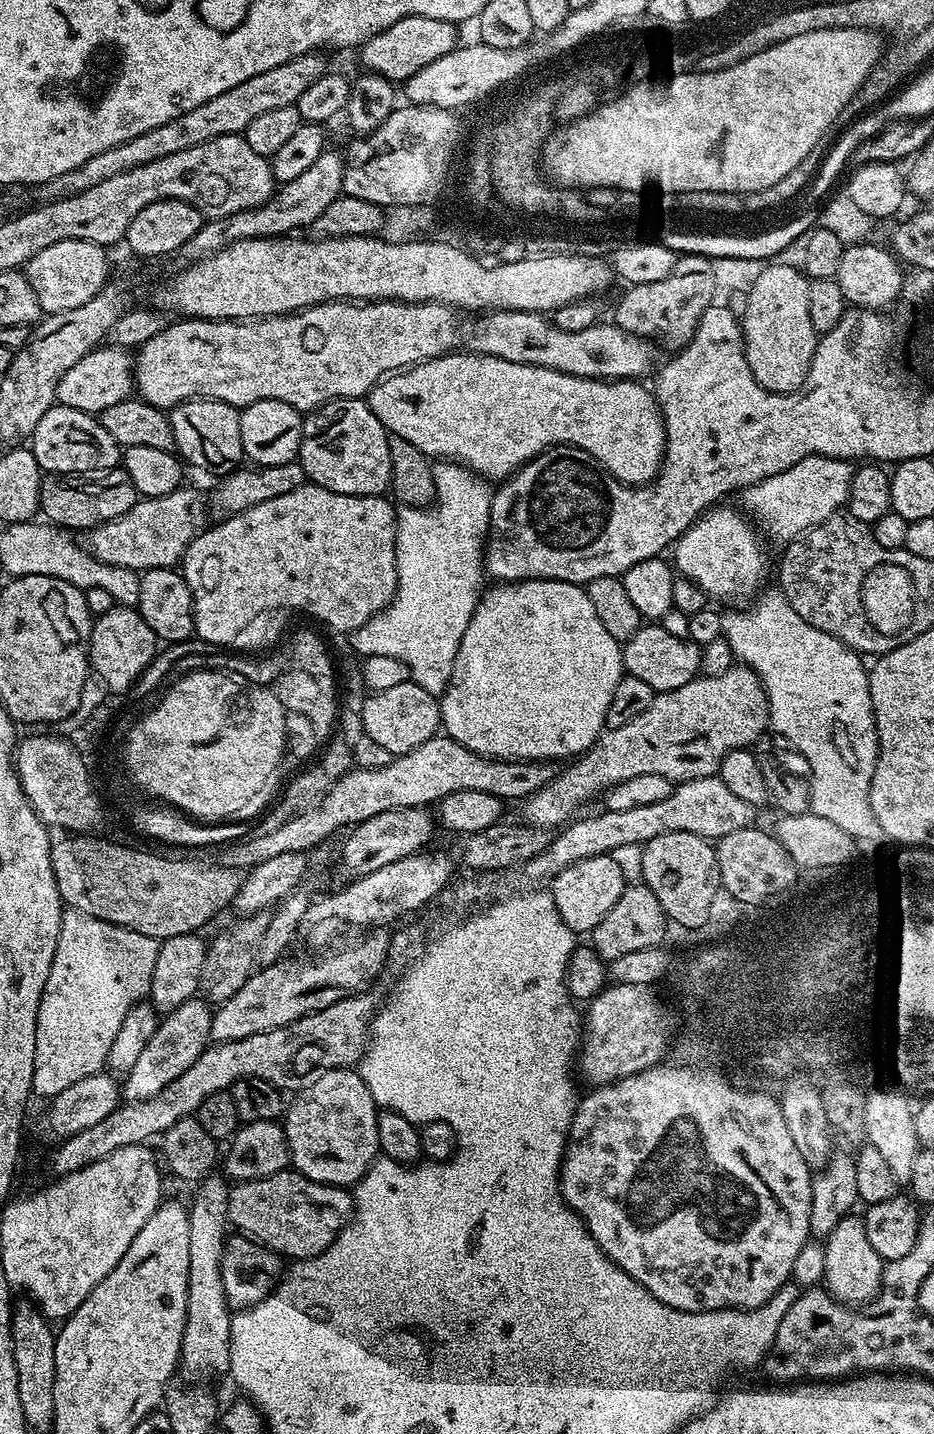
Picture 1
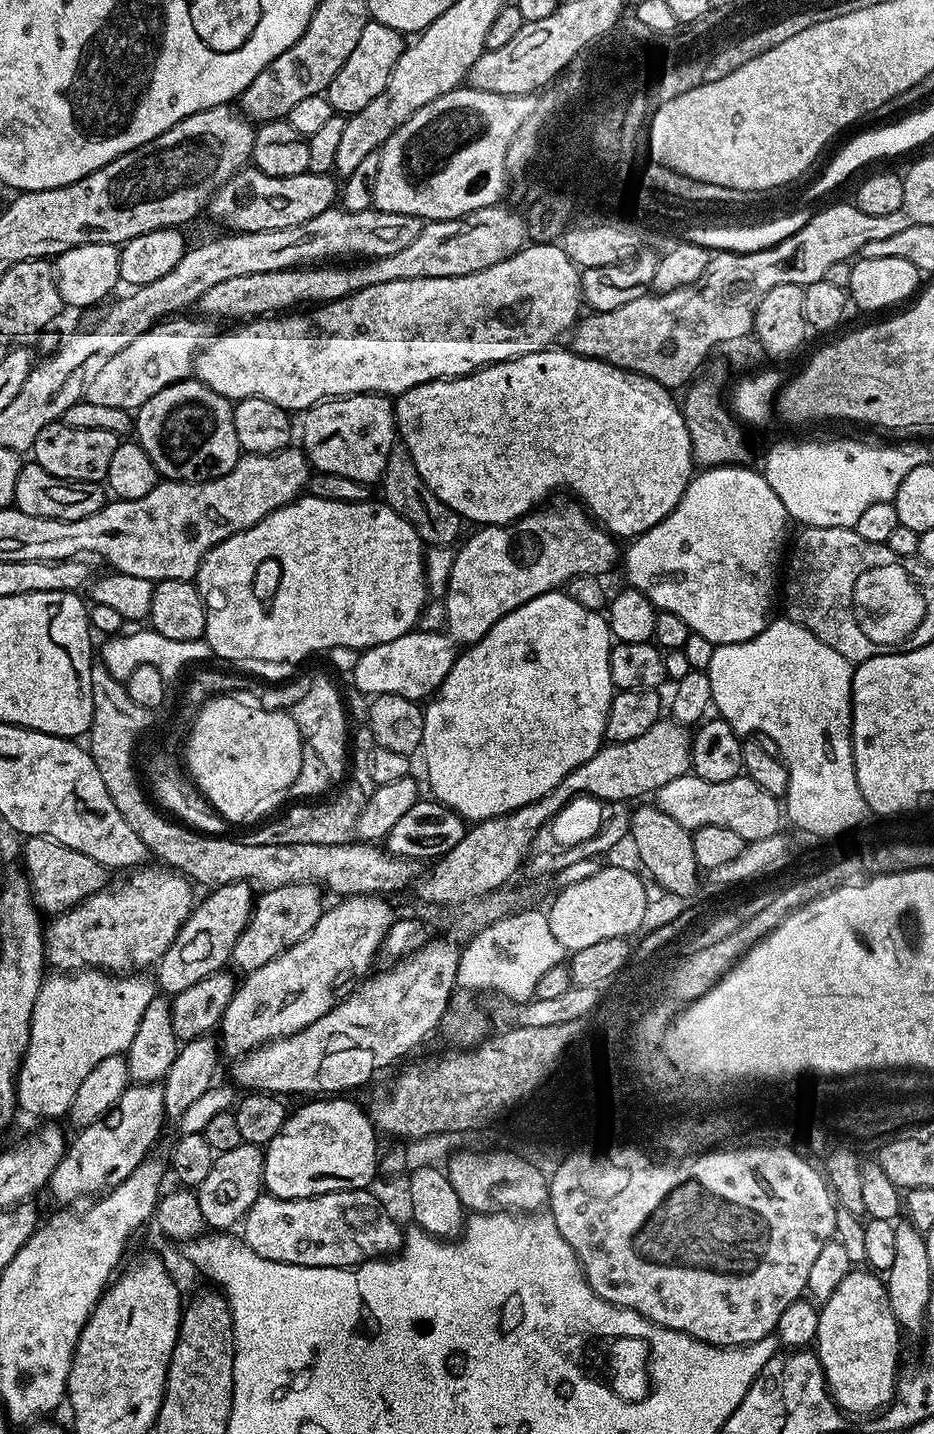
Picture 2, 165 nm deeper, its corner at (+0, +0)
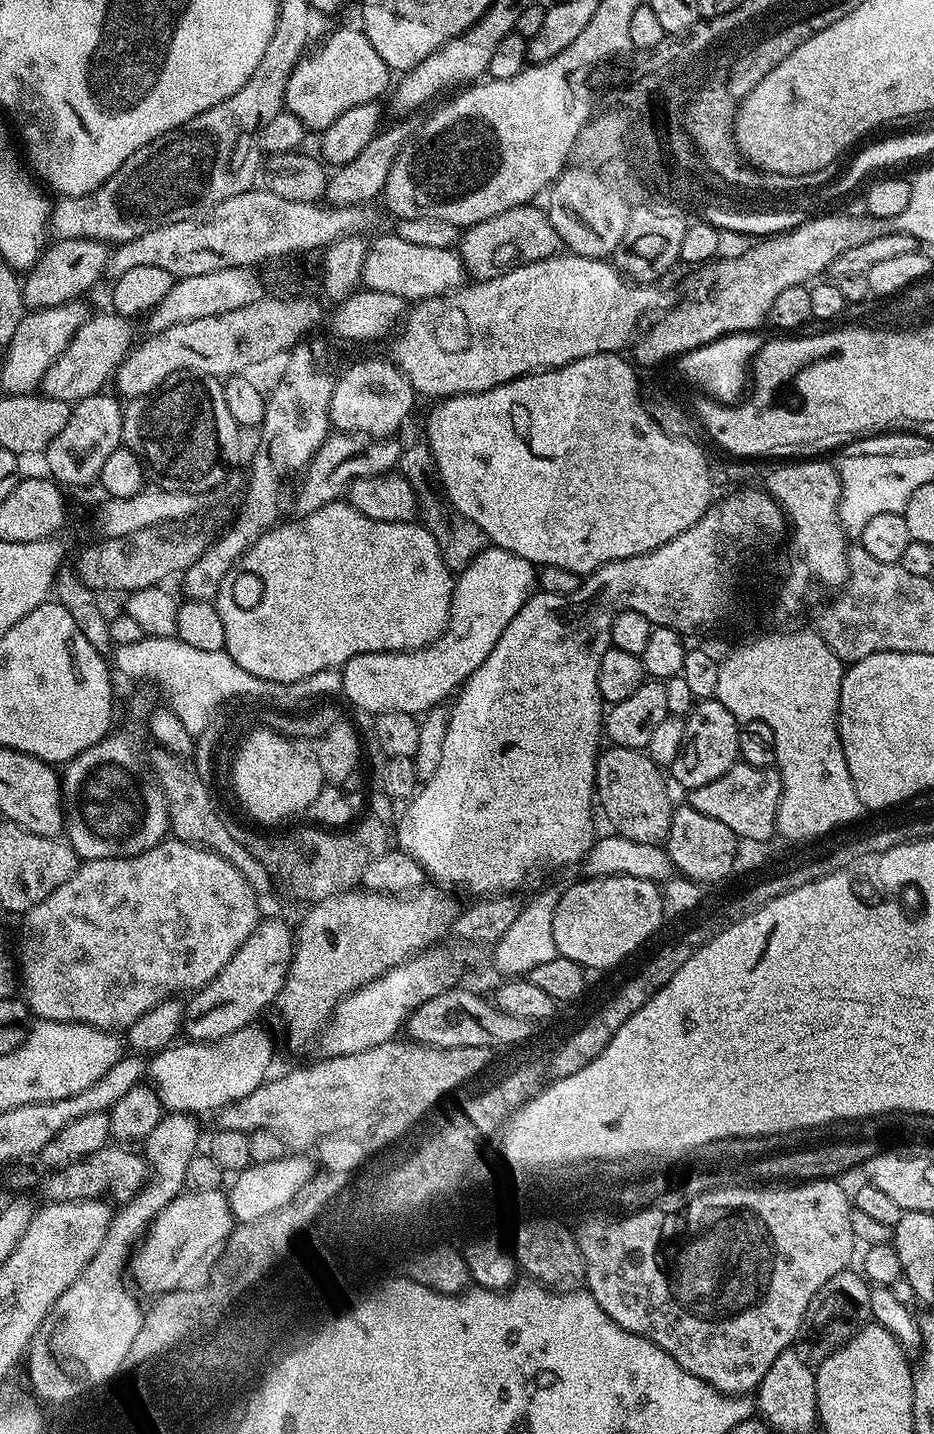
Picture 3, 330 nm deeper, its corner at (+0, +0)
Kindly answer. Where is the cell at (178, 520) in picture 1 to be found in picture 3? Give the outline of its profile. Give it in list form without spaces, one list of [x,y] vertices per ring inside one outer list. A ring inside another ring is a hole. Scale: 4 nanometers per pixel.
[[[333,431],[314,454],[306,469],[304,485],[294,492],[294,508],[300,516],[310,514],[327,504],[335,504],[358,478],[393,471],[400,463],[402,444],[396,438],[373,438],[350,432]]]

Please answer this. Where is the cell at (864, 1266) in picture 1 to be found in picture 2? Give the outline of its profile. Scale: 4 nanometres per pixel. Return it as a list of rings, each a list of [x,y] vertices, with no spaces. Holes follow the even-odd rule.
[[[853,1267],[819,1309],[814,1351],[824,1371],[828,1392],[841,1413],[868,1416],[887,1408],[896,1392],[902,1337],[900,1323],[890,1306],[887,1283],[867,1267]]]

